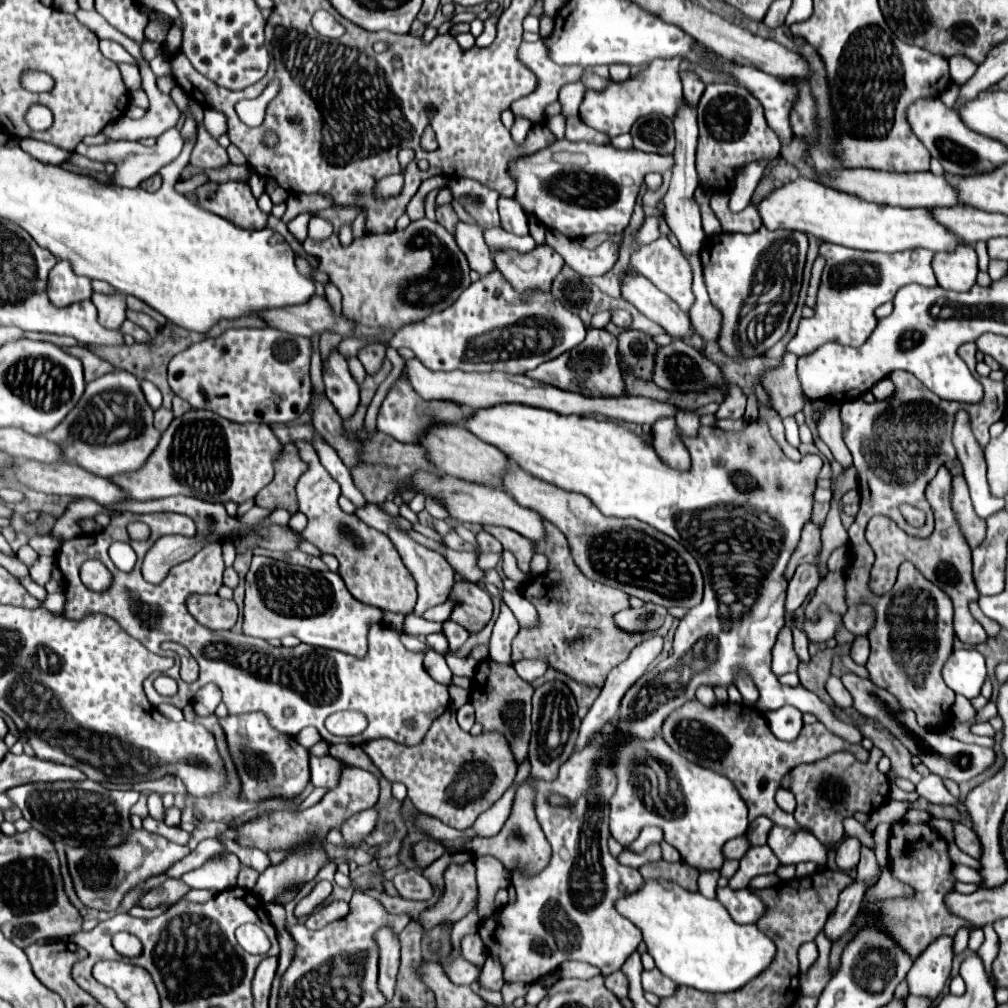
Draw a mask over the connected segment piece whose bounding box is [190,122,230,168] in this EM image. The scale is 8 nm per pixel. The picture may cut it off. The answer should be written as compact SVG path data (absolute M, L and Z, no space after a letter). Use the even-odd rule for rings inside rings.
M200 122L198 124L198 140L192 150L190 164L198 166L198 168L220 168L228 162L230 160L228 160L226 150L222 146L218 146L218 142L208 134L208 130L204 130L204 122Z

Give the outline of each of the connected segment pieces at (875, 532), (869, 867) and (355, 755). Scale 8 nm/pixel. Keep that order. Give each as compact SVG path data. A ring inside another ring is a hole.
M942 466L936 474L936 478L928 484L926 488L926 498L930 502L930 506L934 508L934 516L936 516L936 528L932 532L930 538L920 540L920 538L912 538L908 534L904 534L890 518L886 516L874 516L866 528L866 540L870 542L874 554L876 554L876 562L874 568L870 572L870 588L876 594L884 594L888 592L894 582L896 582L896 572L898 566L902 562L914 562L916 568L936 586L940 586L950 600L954 602L954 632L956 636L964 642L964 644L982 644L988 640L984 628L972 618L968 604L974 600L978 602L980 592L976 590L976 582L972 578L972 554L970 554L970 546L968 540L964 538L960 524L956 522L956 512L952 512L952 476L950 472Z
M862 846L860 850L860 862L858 862L858 880L868 880L878 874L878 864L874 858L874 852L868 846Z
M334 744L330 746L330 754L334 758L340 758L342 762L350 762L352 766L370 770L374 774L380 776L380 772L376 770L376 766L370 762L370 758L364 754L364 750L360 750L360 746L348 746L348 744Z

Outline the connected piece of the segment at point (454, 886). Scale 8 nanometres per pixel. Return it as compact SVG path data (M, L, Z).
M474 862L452 864L444 872L444 894L436 902L436 906L420 912L420 926L430 930L442 922L456 922L464 918L476 900L478 882L476 882L476 866Z

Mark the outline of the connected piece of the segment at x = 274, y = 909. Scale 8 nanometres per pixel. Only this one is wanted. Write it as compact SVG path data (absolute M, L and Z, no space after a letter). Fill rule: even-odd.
M266 904L266 914L268 918L272 920L272 924L276 926L276 930L282 930L286 928L286 912L284 912L284 906L280 904Z

